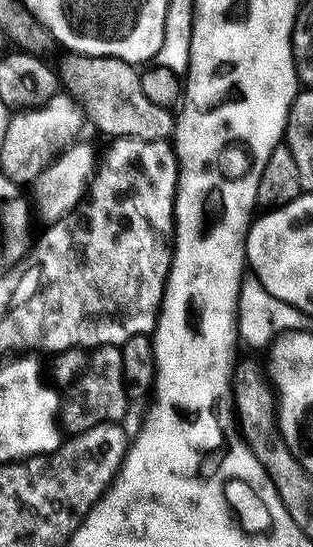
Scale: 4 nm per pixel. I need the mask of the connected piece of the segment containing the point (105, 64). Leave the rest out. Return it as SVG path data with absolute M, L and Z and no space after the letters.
M69 51L58 64L58 75L63 91L80 105L87 123L93 124L100 132L105 132L108 138L123 138L136 132L136 108L140 104L128 104L128 100L144 100L146 92L143 90L141 73L133 65L127 64L113 56L88 56L85 52Z

